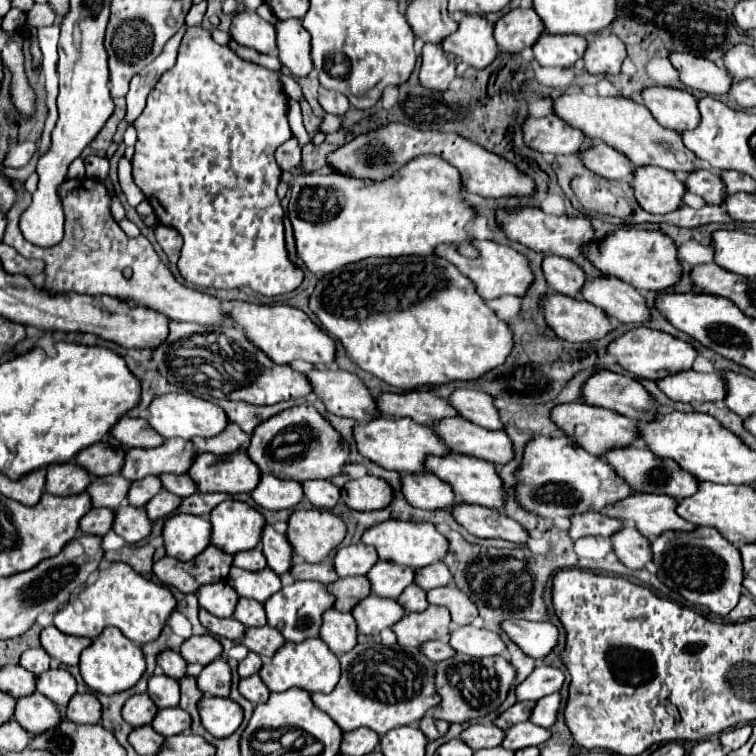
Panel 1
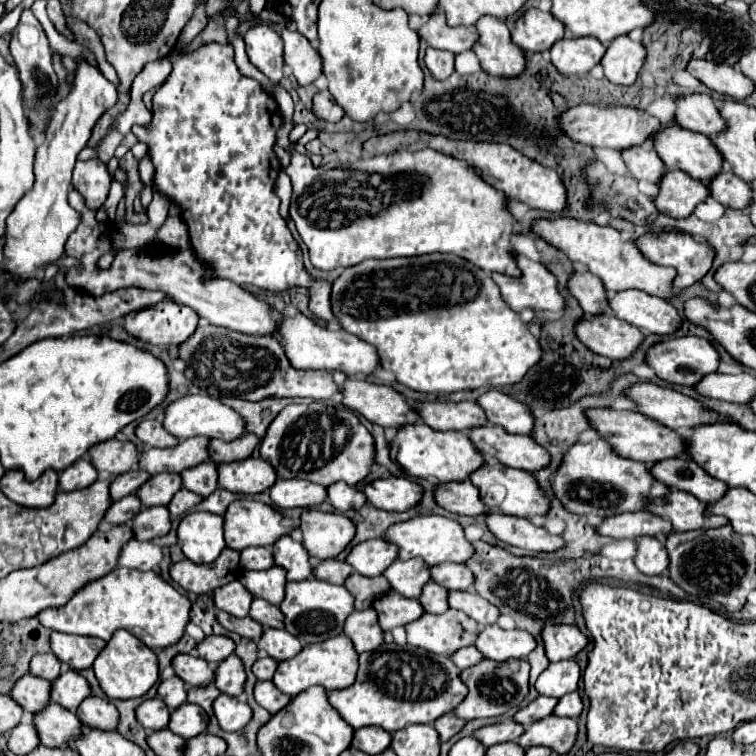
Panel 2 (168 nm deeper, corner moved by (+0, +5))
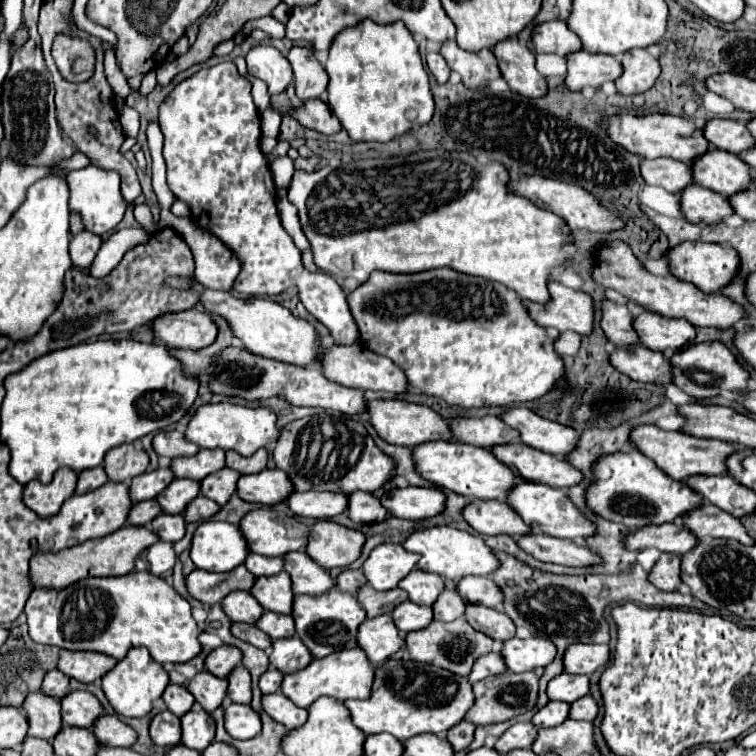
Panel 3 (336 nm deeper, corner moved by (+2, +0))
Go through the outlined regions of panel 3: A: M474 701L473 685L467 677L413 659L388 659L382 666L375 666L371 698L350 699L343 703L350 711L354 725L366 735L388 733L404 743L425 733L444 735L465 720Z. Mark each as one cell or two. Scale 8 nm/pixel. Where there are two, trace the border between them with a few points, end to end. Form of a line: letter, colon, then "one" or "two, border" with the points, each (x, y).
A: one

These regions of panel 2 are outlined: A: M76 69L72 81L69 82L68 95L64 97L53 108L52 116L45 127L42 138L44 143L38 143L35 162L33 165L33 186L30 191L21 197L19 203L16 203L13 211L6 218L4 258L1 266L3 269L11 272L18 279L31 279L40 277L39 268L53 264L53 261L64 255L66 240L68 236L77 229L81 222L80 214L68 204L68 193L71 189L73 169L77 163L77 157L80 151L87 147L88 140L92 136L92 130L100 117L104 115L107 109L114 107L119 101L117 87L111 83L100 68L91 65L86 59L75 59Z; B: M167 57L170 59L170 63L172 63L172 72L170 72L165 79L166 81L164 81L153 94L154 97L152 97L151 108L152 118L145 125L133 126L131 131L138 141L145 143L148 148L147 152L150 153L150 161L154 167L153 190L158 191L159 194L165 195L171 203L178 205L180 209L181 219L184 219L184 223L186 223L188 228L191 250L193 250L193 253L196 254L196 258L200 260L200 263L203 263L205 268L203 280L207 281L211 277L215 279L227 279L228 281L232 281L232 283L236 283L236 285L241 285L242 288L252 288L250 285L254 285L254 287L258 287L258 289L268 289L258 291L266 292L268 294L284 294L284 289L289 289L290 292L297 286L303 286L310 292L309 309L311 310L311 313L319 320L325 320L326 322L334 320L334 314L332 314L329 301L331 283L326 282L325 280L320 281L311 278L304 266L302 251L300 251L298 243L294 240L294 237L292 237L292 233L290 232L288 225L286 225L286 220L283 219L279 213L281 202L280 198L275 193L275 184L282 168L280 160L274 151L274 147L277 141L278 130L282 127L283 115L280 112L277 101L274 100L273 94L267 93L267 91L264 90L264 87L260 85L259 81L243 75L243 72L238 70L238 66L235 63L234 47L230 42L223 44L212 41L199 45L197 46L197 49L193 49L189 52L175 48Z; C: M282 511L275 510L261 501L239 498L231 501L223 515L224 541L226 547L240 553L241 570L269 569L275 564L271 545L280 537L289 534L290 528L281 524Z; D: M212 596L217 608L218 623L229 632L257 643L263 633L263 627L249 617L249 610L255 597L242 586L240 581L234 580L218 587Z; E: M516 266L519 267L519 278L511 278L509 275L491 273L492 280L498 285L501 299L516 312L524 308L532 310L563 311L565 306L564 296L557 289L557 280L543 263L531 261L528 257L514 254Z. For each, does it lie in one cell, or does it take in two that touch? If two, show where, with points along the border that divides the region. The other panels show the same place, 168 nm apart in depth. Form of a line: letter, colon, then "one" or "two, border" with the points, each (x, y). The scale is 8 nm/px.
A: one
B: one
C: two, border (269, 547), (247, 546), (239, 552)
D: two, border (217, 610), (221, 609), (239, 617), (248, 616)
E: one

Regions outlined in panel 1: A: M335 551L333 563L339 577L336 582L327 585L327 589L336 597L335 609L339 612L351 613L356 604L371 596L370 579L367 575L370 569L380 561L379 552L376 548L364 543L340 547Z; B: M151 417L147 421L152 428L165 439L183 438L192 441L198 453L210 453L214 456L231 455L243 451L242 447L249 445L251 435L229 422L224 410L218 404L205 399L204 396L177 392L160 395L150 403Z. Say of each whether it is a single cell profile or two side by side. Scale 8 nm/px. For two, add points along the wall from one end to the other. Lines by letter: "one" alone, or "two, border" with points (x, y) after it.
A: two, border (366, 576), (352, 576), (339, 577)
B: two, border (229, 422), (224, 430), (217, 435), (212, 437), (195, 436), (190, 440)

